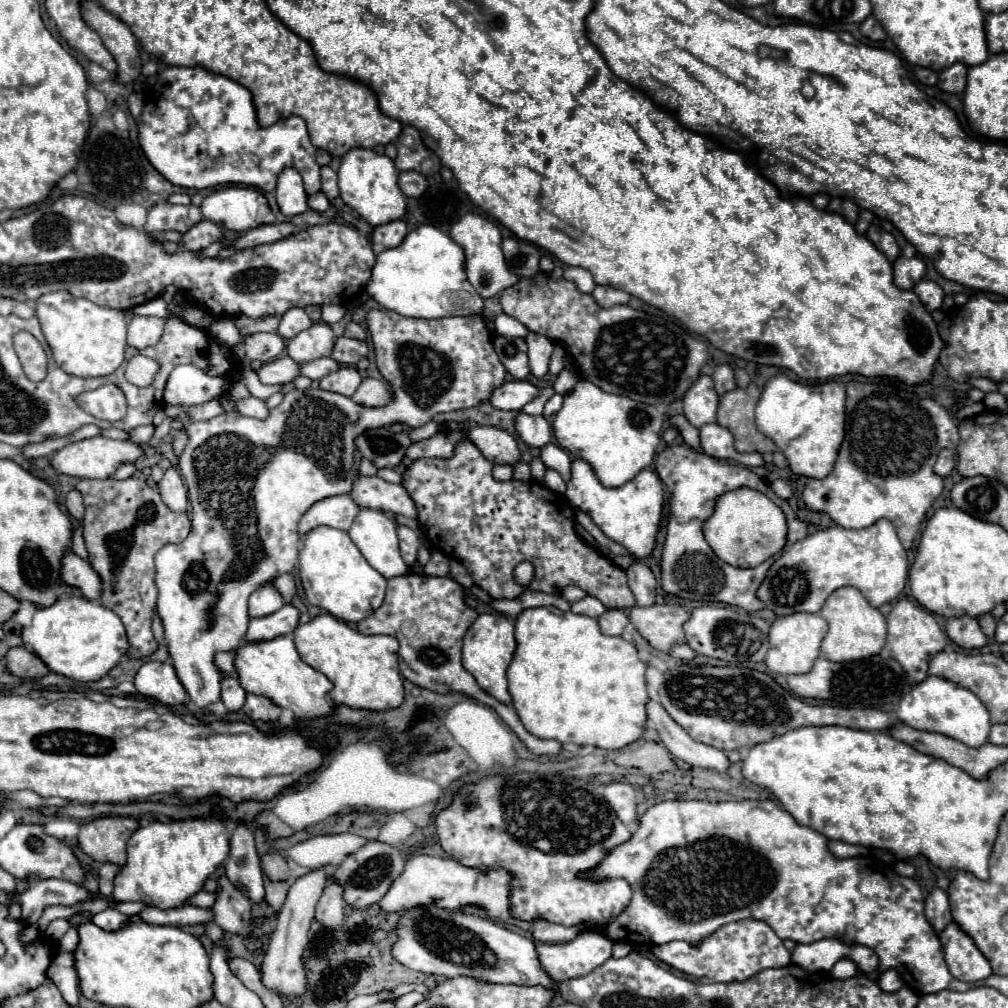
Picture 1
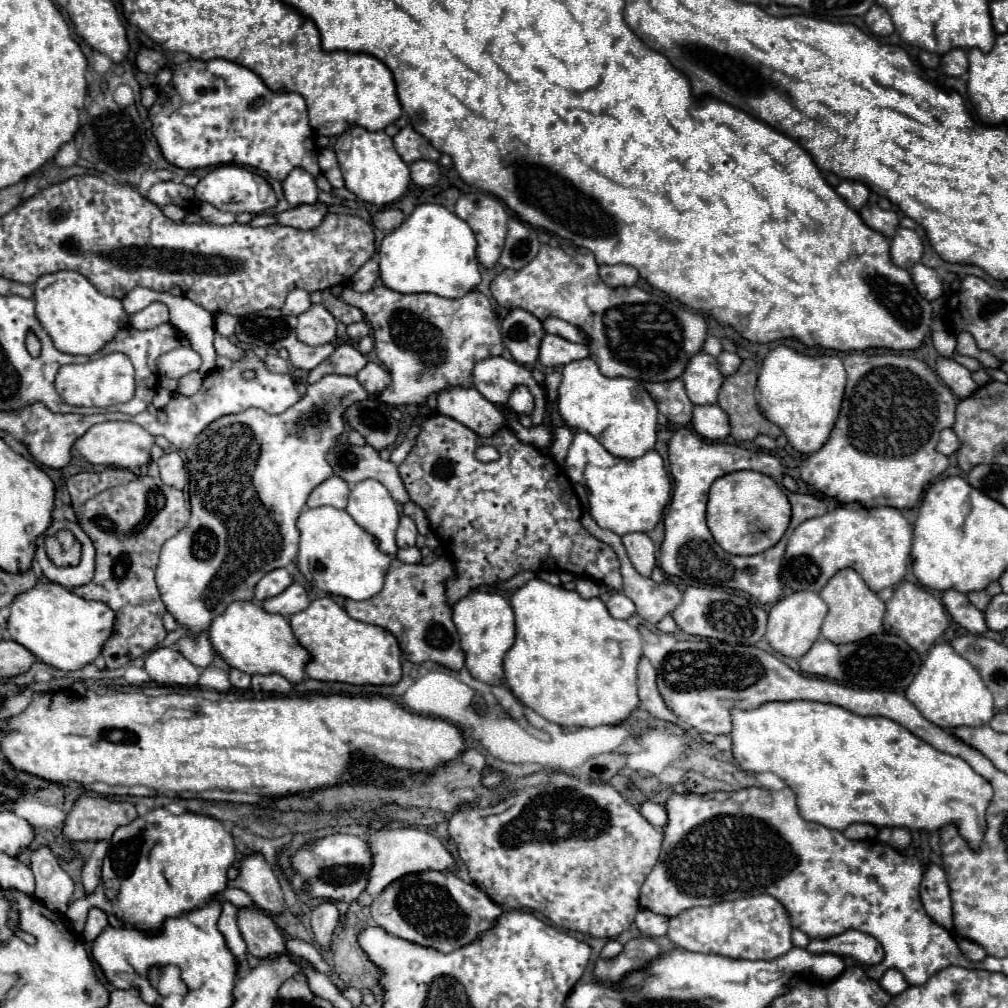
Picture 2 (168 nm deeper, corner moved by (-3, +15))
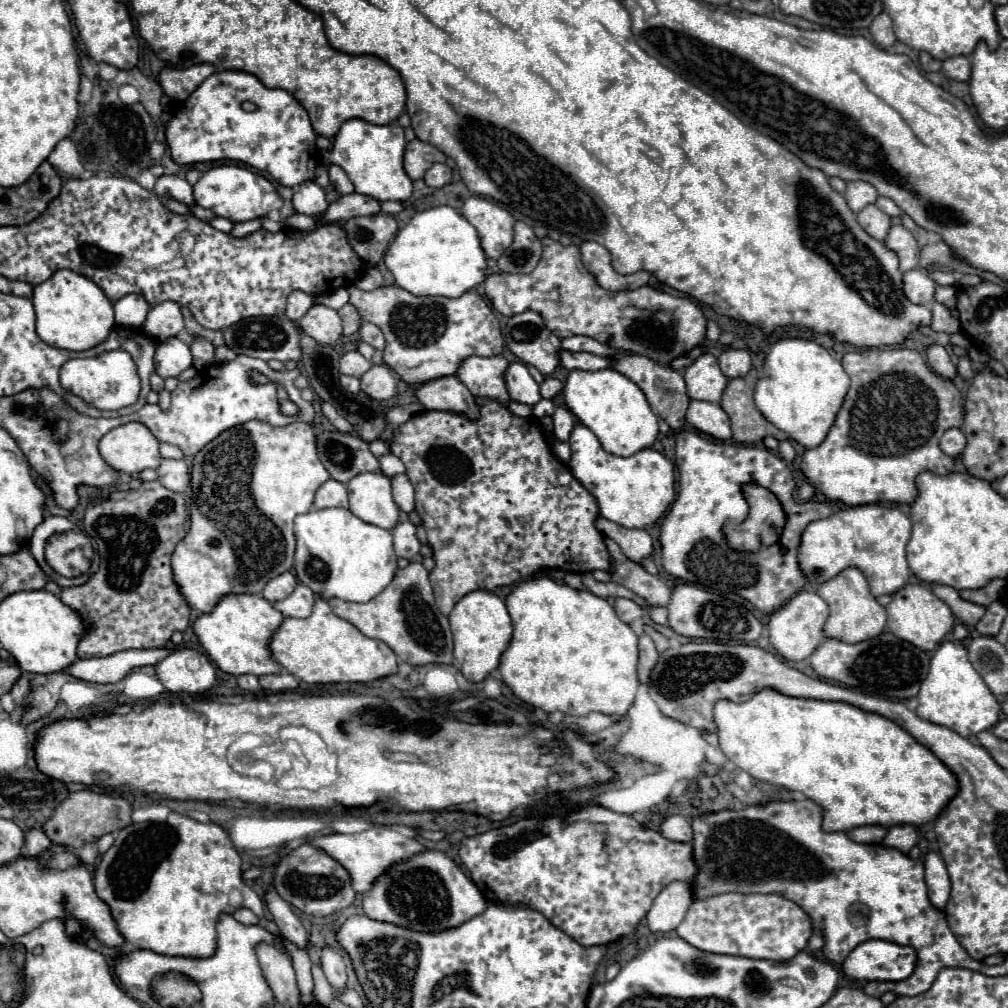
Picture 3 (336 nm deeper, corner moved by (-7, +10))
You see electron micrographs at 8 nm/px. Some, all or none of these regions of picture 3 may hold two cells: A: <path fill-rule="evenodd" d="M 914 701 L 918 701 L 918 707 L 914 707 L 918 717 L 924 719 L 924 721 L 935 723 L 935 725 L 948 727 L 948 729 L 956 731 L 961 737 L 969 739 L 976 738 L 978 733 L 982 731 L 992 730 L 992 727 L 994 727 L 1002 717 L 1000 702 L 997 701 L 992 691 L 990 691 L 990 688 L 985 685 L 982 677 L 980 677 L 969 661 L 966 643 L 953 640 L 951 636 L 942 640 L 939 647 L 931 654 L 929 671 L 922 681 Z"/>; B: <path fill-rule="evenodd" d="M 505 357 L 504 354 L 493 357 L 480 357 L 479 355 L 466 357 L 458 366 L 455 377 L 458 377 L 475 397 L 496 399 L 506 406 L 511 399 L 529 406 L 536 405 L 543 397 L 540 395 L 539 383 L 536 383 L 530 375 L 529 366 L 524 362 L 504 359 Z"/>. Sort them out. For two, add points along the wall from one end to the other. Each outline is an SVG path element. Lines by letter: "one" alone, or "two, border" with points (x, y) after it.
A: one
B: two, border (510, 360), (503, 371), (503, 379), (511, 398)

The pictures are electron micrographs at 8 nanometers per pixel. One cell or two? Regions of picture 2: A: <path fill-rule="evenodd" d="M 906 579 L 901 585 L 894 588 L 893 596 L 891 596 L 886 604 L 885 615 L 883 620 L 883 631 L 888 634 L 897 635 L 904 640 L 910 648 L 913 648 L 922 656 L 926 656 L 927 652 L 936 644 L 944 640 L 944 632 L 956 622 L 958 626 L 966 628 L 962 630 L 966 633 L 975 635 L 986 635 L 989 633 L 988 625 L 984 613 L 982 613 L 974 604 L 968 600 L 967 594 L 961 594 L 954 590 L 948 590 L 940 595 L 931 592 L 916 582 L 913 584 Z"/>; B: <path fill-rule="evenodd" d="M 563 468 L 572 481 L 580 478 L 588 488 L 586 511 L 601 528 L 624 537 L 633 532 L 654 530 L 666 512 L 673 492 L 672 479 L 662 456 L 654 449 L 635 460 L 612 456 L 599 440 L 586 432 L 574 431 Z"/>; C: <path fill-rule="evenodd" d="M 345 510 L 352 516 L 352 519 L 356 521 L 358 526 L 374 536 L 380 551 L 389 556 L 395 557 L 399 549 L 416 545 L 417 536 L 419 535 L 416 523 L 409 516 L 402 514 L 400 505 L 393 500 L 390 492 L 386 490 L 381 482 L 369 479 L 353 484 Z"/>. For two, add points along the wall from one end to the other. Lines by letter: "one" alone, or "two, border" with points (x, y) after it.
A: two, border (939, 595), (944, 609), (950, 622)
B: one
C: two, border (402, 514), (399, 517), (395, 531), (395, 541), (399, 548)

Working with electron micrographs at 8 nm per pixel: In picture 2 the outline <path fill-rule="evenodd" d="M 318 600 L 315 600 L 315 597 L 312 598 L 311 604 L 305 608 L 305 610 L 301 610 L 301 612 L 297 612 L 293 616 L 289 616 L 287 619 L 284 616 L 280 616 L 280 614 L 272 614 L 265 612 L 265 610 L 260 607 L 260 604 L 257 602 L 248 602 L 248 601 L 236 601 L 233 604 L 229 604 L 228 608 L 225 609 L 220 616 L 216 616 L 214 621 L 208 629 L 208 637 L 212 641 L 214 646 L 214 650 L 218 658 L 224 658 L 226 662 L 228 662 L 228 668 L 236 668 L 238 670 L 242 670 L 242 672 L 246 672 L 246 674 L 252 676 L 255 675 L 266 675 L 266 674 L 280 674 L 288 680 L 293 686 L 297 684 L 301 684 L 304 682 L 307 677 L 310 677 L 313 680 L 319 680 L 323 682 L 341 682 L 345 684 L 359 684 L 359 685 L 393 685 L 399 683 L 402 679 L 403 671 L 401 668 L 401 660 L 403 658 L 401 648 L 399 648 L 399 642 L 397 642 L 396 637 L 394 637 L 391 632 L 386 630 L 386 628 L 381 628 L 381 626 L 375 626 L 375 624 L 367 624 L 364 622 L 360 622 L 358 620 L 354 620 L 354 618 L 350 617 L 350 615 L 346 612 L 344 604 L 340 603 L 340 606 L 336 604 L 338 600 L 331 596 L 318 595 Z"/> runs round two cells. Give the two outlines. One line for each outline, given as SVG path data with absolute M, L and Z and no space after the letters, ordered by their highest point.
M318 595L311 604L289 616L289 625L297 643L302 644L312 660L305 665L307 677L323 682L341 682L359 685L393 685L402 679L403 658L399 642L391 632L375 624L354 620L346 612L344 604L331 596Z
M236 601L229 604L220 616L216 616L208 629L218 658L228 662L228 668L236 668L252 676L280 674L293 686L306 680L305 665L312 660L302 644L297 643L289 625L289 619L280 614L265 612L257 602Z

